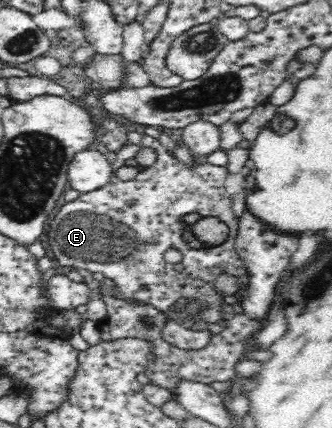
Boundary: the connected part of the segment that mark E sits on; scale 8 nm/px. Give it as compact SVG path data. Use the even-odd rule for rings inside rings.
M145 134L141 138L140 144L130 144L119 148L115 152L116 158L112 162L113 174L101 188L90 190L86 193L79 193L79 196L71 202L63 204L55 218L47 226L47 250L53 252L54 263L65 268L78 270L89 270L89 272L101 272L104 278L114 280L121 292L125 292L125 299L133 302L143 302L167 312L172 304L180 298L194 299L199 296L213 296L209 292L209 287L203 290L203 286L211 286L217 280L219 274L227 272L231 276L241 276L246 274L245 263L239 258L235 250L235 239L238 234L239 222L237 214L233 212L232 198L227 193L225 180L229 176L227 166L213 166L205 160L196 160L196 167L189 169L185 167L173 154L161 145L158 139ZM149 147L158 153L158 161L144 171L139 171L132 180L121 180L117 177L116 170L128 163L133 163L135 154L140 148ZM189 213L199 213L202 217L219 218L228 224L230 234L228 240L221 244L220 248L193 250L180 239L182 230L183 216ZM168 248L177 248L182 252L182 262L170 264L163 261L163 254ZM147 284L148 289L140 291L139 285Z

